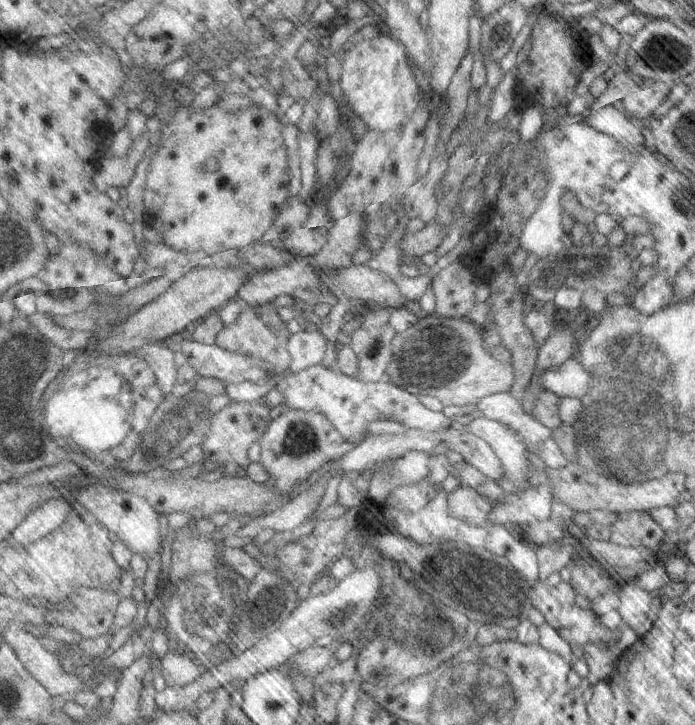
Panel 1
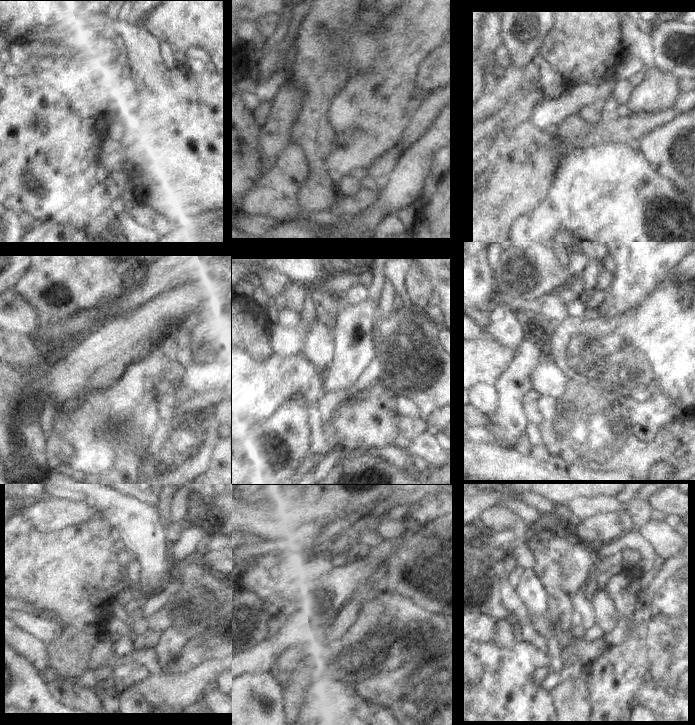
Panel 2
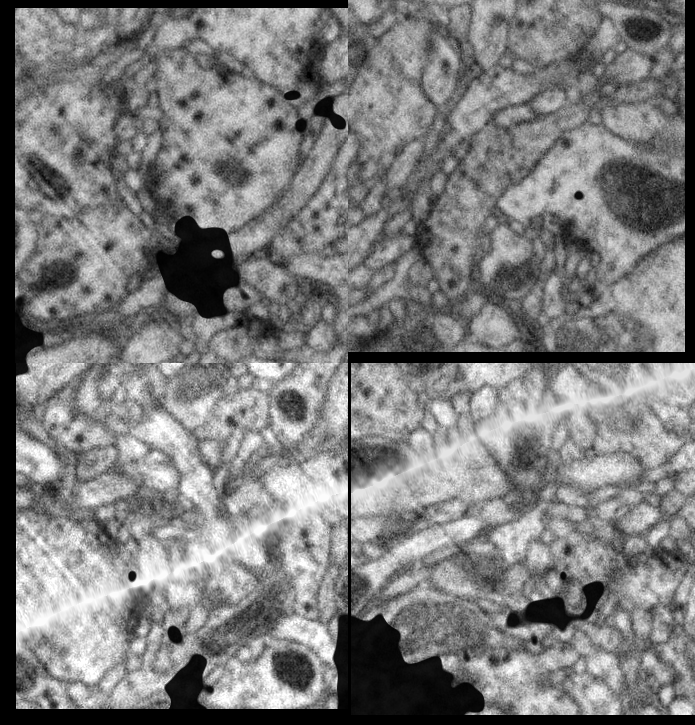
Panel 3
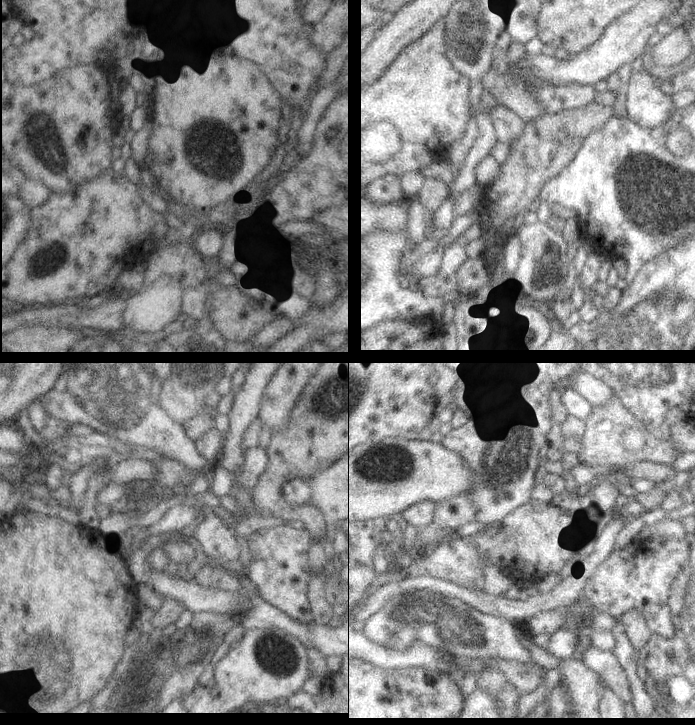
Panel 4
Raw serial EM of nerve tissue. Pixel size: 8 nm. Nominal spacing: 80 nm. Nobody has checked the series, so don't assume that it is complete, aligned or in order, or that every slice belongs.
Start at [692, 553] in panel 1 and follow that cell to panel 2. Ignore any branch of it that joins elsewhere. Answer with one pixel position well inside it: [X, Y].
[665, 539]

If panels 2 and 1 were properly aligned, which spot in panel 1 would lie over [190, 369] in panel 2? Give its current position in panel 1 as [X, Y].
[199, 347]

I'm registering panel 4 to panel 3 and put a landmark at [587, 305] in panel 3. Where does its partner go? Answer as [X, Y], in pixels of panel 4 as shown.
[610, 307]

